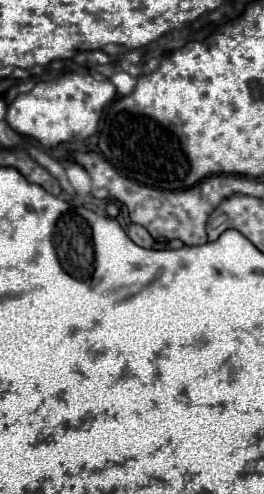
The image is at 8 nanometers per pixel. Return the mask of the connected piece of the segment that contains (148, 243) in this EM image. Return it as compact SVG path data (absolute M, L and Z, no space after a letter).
M129 225L127 229L127 235L133 243L137 243L139 247L145 247L145 249L151 249L155 245L155 239L145 231L145 227L141 225Z

